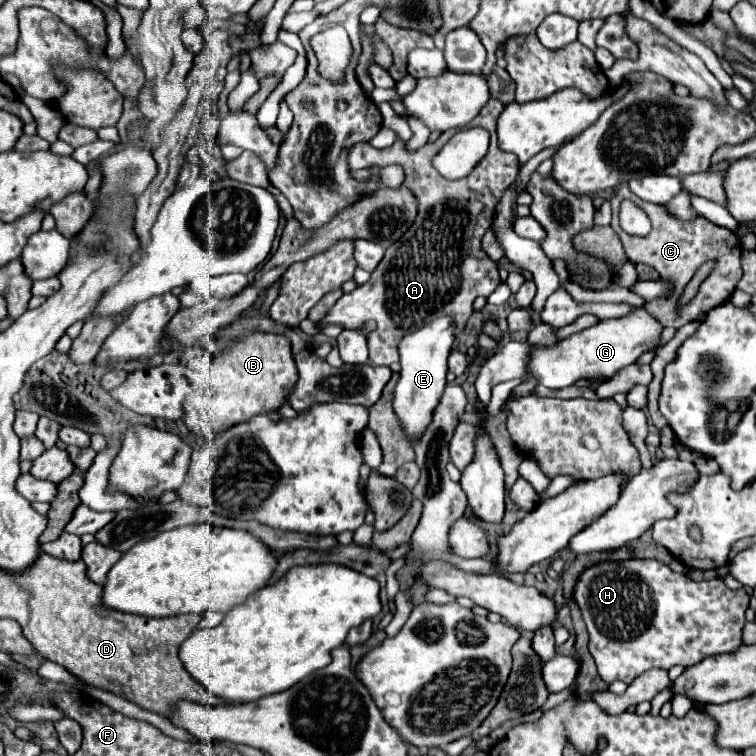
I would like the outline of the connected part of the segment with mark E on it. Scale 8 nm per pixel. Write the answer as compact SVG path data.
M442 316L430 320L424 328L420 328L416 334L406 334L398 348L400 348L400 382L394 390L394 412L400 418L408 440L416 440L424 426L428 426L432 418L432 410L436 402L440 400L440 394L444 392L446 384L446 358L452 350L452 344L456 340L456 320L452 316Z

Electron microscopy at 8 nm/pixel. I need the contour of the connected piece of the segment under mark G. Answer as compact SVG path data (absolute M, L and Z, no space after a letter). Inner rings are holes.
M636 308L624 318L600 320L596 326L576 332L554 346L532 346L524 380L536 380L538 384L556 390L572 386L578 380L612 378L620 368L634 364L642 352L658 348L660 330L662 326L644 308Z

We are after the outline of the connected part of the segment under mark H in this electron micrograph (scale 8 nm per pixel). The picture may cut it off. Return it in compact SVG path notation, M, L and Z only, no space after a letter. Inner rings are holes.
M622 560L622 562L602 562L598 566L592 566L592 570L586 570L582 576L580 576L580 582L576 584L576 590L574 590L574 600L576 604L580 606L582 610L582 616L584 616L584 622L586 622L586 628L588 628L588 636L590 636L590 642L588 642L588 650L592 654L592 658L596 660L596 666L598 666L598 674L604 682L616 682L616 680L622 680L626 684L630 684L634 678L638 678L642 672L650 670L650 668L672 668L676 664L680 666L692 666L700 660L704 660L706 656L716 656L716 654L728 654L728 652L734 652L738 650L744 642L742 642L742 628L746 624L744 620L744 612L748 608L748 602L750 602L750 596L744 592L744 588L740 590L730 590L720 578L714 578L714 580L708 580L708 582L694 582L692 578L688 578L686 574L678 574L678 572L672 572L666 564L662 564L660 560Z

